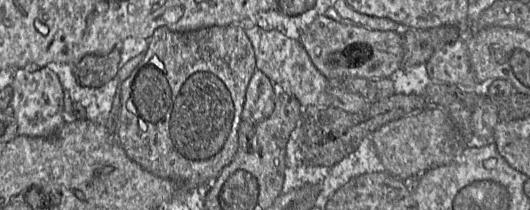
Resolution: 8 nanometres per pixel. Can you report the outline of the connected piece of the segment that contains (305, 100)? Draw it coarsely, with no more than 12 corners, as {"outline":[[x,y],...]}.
{"outline":[[245,29],[262,71],[307,106],[330,107],[328,80],[299,40]]}

